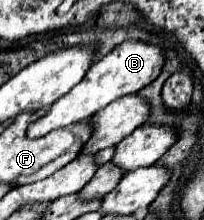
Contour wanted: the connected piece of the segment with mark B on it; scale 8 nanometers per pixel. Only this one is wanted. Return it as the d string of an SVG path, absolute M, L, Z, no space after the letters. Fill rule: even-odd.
M142 41L120 43L106 57L96 61L92 65L92 69L88 69L86 77L84 77L84 81L80 81L80 85L72 87L64 97L60 97L60 101L54 101L48 111L44 111L34 123L30 123L30 127L26 129L26 137L36 139L54 129L62 129L72 123L86 121L92 117L92 113L104 109L112 101L116 101L124 95L130 95L130 93L138 93L144 85L152 83L158 77L162 63L164 63L164 57L162 57L160 47L154 47L154 45L148 45Z

